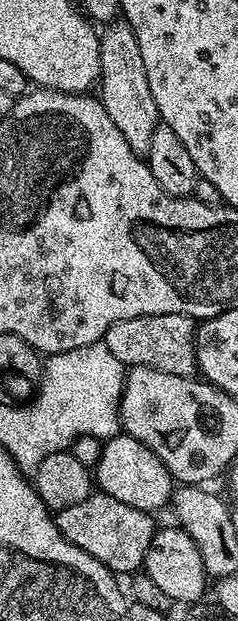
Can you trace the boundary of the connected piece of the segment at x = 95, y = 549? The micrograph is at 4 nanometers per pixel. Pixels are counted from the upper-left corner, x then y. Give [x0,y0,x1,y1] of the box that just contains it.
[54,490,157,574]

